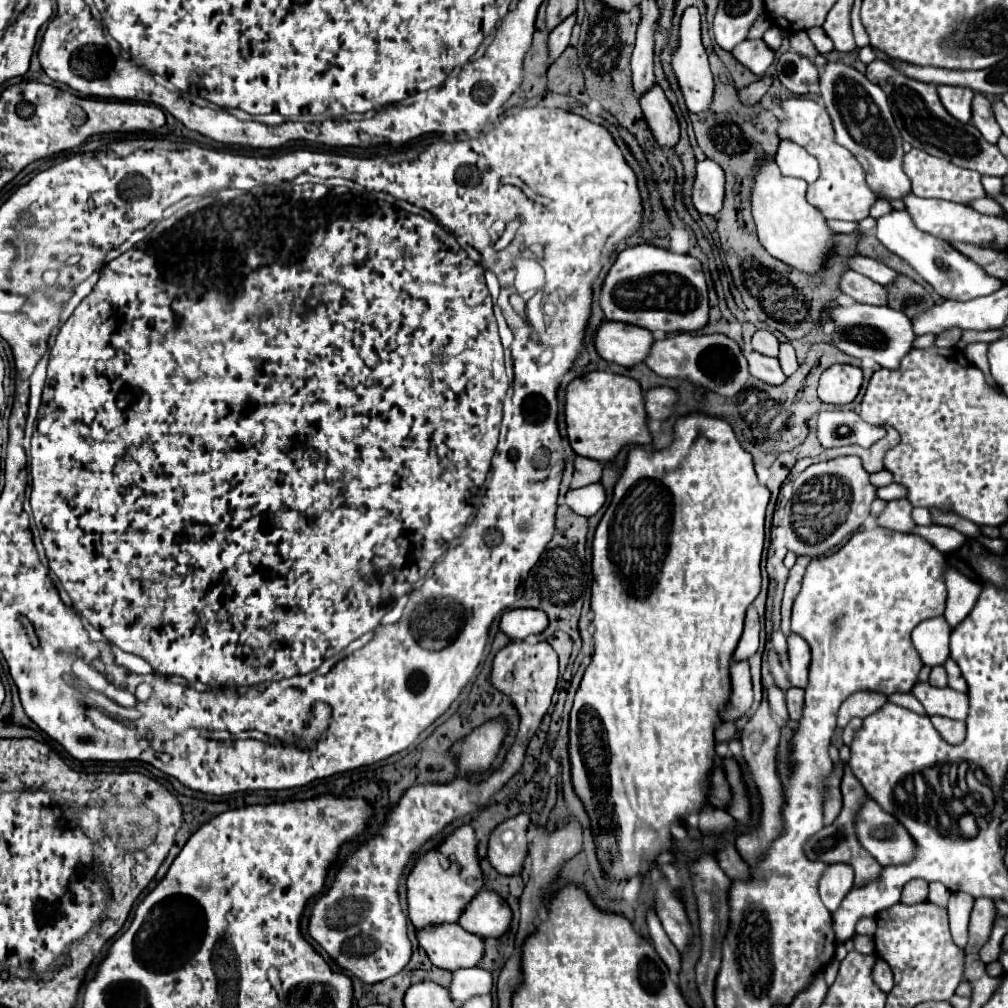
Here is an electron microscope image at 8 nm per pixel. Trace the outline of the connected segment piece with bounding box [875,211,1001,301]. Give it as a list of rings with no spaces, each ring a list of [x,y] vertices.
[[[891,211],[879,217],[875,235],[891,253],[907,261],[943,299],[971,301],[971,299],[977,299],[977,297],[983,297],[1001,289],[1001,281],[989,277],[981,267],[977,267],[973,261],[969,261],[961,253],[955,253],[955,249],[947,245],[943,239],[929,237],[929,233],[921,233],[913,225],[913,221],[909,221],[909,213],[905,211]]]

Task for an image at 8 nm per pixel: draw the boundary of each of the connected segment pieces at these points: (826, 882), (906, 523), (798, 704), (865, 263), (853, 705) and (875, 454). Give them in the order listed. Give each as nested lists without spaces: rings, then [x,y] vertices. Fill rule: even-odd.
[[[831,865],[823,871],[819,879],[819,897],[829,911],[835,911],[851,887],[853,887],[853,867]]]
[[[895,499],[889,501],[887,507],[881,511],[881,515],[875,519],[875,525],[891,529],[891,531],[899,531],[899,533],[907,533],[911,531],[913,519],[911,519],[911,505],[905,499]]]
[[[789,687],[787,693],[785,693],[785,701],[787,701],[789,719],[799,721],[801,709],[803,709],[803,689],[799,689],[799,687]]]
[[[853,255],[847,261],[847,267],[853,269],[853,271],[857,271],[857,273],[861,273],[861,275],[865,275],[865,277],[869,277],[869,279],[873,279],[879,285],[887,285],[897,275],[893,269],[889,269],[881,261],[865,257],[865,255]]]
[[[855,693],[839,707],[837,727],[845,727],[853,717],[865,719],[877,709],[881,709],[885,703],[887,703],[887,697],[881,693]]]
[[[885,425],[885,431],[887,431],[887,435],[883,439],[875,441],[869,449],[863,449],[863,467],[867,473],[881,471],[883,469],[883,455],[899,441],[899,433],[891,425]]]

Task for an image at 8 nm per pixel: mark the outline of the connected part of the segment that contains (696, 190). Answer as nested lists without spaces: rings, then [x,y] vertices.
[[[709,159],[697,163],[691,199],[699,215],[717,215],[723,205],[723,193],[725,193],[723,169]]]

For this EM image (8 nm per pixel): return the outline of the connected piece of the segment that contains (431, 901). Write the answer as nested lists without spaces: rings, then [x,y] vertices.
[[[461,825],[441,843],[421,855],[411,867],[405,887],[407,887],[407,915],[415,929],[439,923],[457,923],[465,905],[483,889],[483,875],[477,861],[477,841],[471,825]]]

